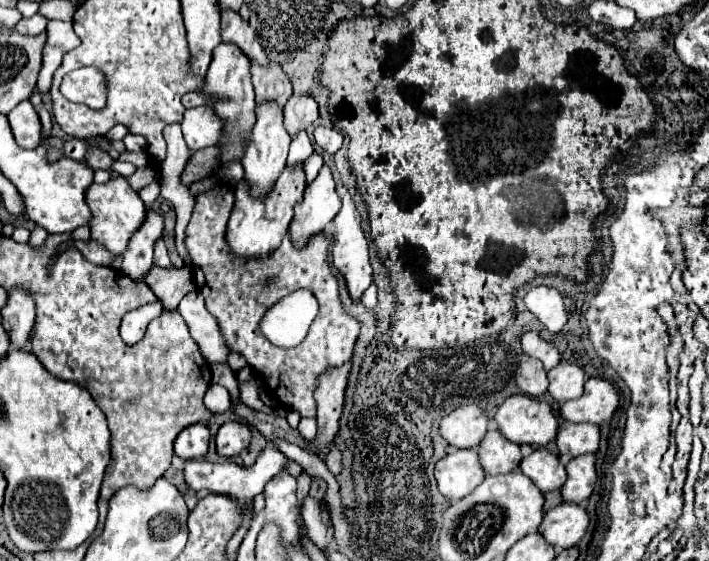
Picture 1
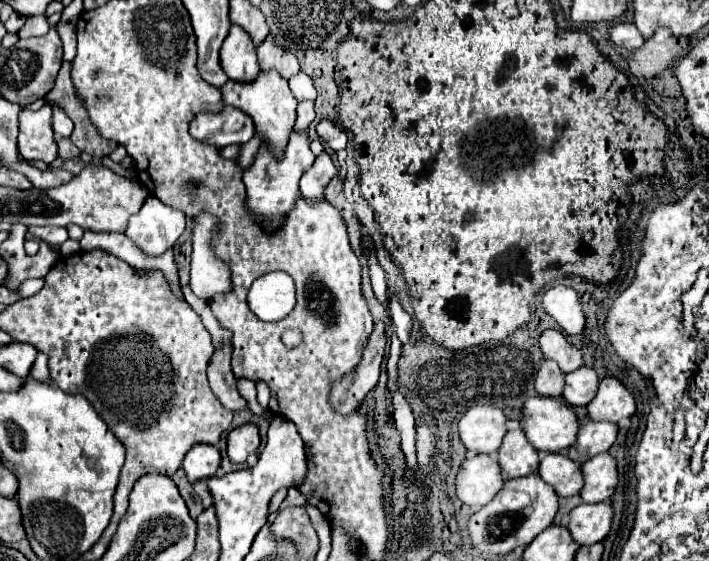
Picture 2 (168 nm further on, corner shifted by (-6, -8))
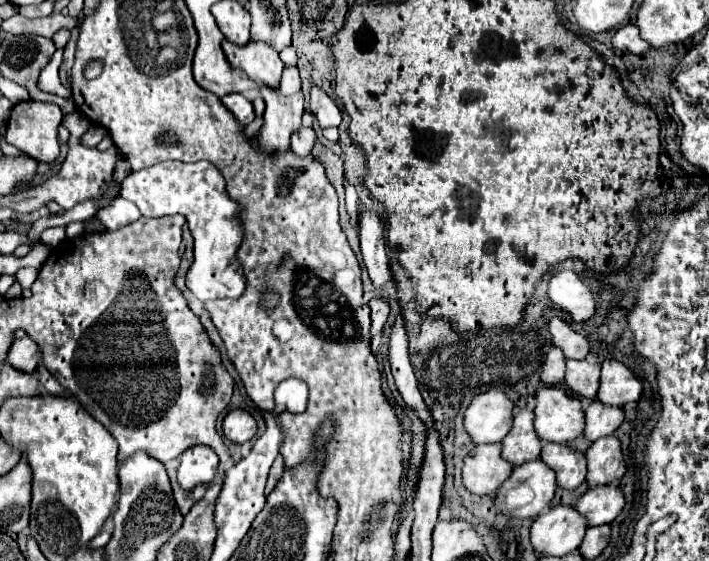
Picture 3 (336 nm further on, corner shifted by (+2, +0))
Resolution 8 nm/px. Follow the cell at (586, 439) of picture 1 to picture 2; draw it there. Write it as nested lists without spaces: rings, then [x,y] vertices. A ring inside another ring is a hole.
[[[587,421],[585,425],[579,427],[575,449],[581,455],[595,457],[599,453],[609,451],[609,447],[615,443],[615,437],[617,437],[617,425],[615,423]]]

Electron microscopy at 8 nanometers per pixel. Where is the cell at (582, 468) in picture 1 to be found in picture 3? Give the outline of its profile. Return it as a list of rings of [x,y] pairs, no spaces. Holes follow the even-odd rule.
[[[615,435],[597,439],[585,455],[589,463],[587,481],[591,483],[597,485],[619,483],[627,471],[623,451],[621,451],[621,441]]]

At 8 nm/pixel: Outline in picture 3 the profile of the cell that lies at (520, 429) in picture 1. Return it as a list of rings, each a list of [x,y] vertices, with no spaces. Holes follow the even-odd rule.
[[[543,387],[537,393],[535,431],[539,439],[567,443],[585,429],[581,399],[565,387]]]

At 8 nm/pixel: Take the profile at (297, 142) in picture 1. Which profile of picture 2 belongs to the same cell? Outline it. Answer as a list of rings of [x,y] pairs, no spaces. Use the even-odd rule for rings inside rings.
[[[303,101],[297,105],[297,123],[295,123],[295,131],[297,133],[307,133],[309,125],[315,119],[315,111],[313,111],[313,103],[311,101]]]

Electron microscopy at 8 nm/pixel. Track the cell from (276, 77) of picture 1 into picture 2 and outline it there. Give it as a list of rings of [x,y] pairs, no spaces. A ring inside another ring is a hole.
[[[267,37],[267,41],[263,41],[263,45],[257,47],[257,59],[259,59],[261,71],[275,69],[285,79],[289,79],[289,77],[299,73],[297,57],[293,53],[285,51],[285,49],[277,47],[271,37]]]

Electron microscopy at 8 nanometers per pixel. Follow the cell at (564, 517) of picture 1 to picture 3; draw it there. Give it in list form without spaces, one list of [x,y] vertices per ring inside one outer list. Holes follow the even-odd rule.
[[[595,485],[589,487],[585,495],[579,497],[575,509],[587,517],[589,527],[611,523],[623,509],[625,495],[621,485]]]

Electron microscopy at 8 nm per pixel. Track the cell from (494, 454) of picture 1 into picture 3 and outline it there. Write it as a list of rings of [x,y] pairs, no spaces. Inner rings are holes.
[[[521,409],[513,419],[513,427],[503,439],[503,459],[511,461],[511,465],[523,465],[525,461],[533,461],[541,453],[541,439],[533,427],[533,411]]]

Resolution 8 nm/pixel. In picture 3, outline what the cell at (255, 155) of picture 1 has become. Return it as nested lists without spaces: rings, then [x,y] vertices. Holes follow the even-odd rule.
[[[227,39],[221,41],[227,61],[235,69],[243,69],[259,85],[271,85],[279,89],[283,61],[277,51],[265,41],[249,41],[247,45],[235,45]]]

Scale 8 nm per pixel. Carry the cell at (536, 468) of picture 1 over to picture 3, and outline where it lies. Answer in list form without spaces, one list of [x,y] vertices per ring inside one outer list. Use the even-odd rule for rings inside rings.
[[[545,443],[541,459],[557,473],[559,487],[577,489],[581,483],[585,483],[587,459],[581,451],[575,451],[559,443]]]

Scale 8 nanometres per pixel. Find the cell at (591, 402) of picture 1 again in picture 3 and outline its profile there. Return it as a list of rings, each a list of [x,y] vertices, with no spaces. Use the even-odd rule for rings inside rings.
[[[615,359],[603,361],[601,385],[597,393],[599,401],[607,405],[623,407],[625,403],[637,401],[641,397],[641,391],[643,391],[643,383],[629,367],[625,367],[621,361]]]

